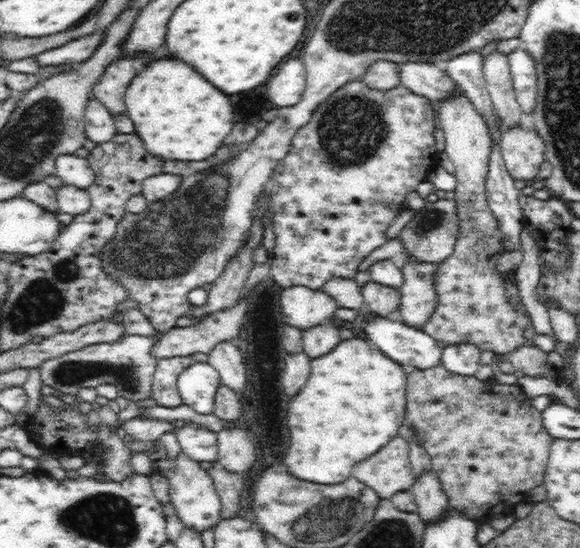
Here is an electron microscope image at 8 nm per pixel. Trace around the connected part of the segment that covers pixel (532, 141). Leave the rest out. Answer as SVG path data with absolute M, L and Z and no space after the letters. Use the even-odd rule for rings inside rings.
M504 128L500 145L504 164L514 180L537 181L537 172L546 161L546 146L536 129Z

